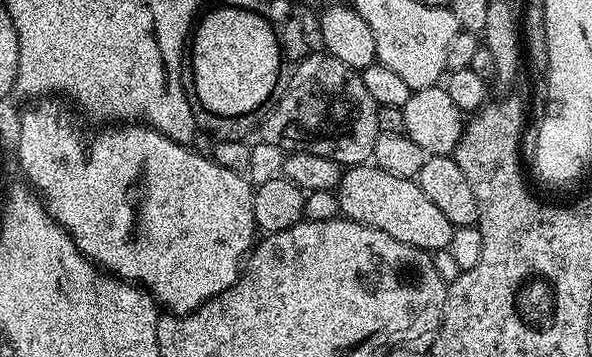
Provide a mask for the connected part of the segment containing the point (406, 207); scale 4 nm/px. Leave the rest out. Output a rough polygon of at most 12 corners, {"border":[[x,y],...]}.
{"border":[[347,167],[343,217],[425,252],[454,227],[411,178]]}

